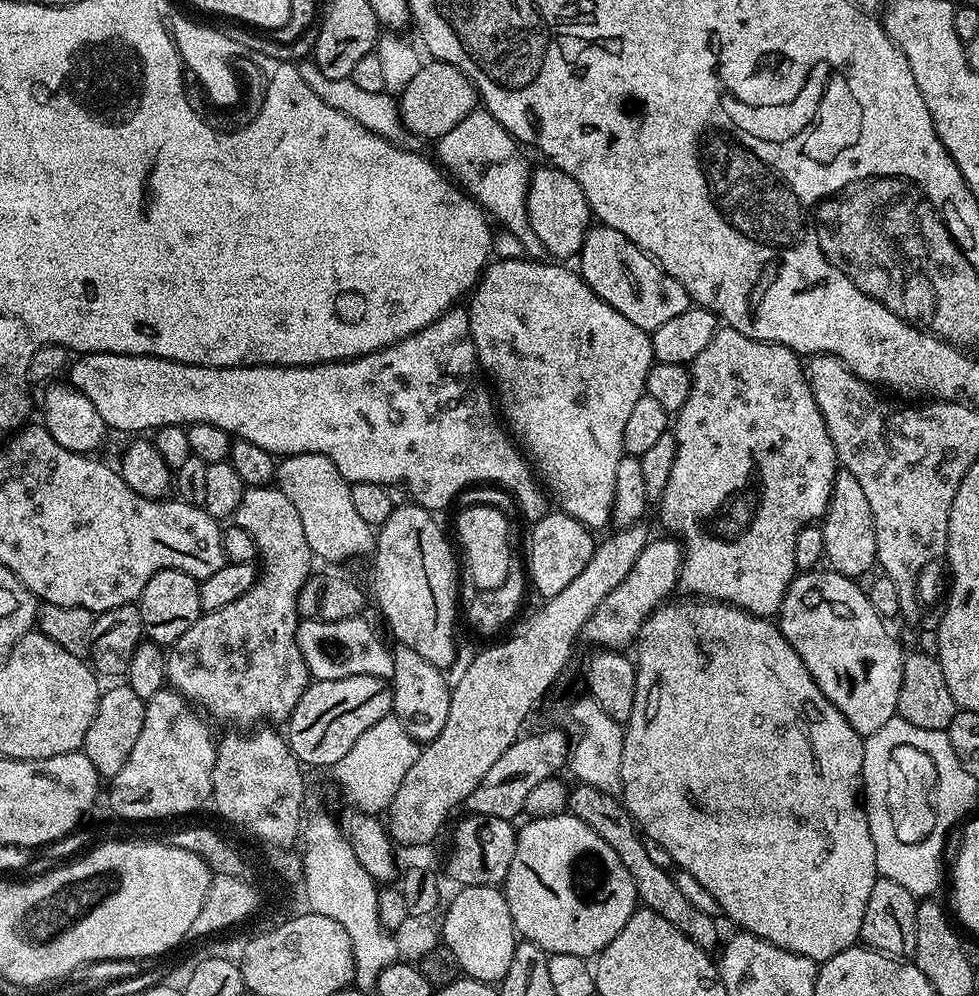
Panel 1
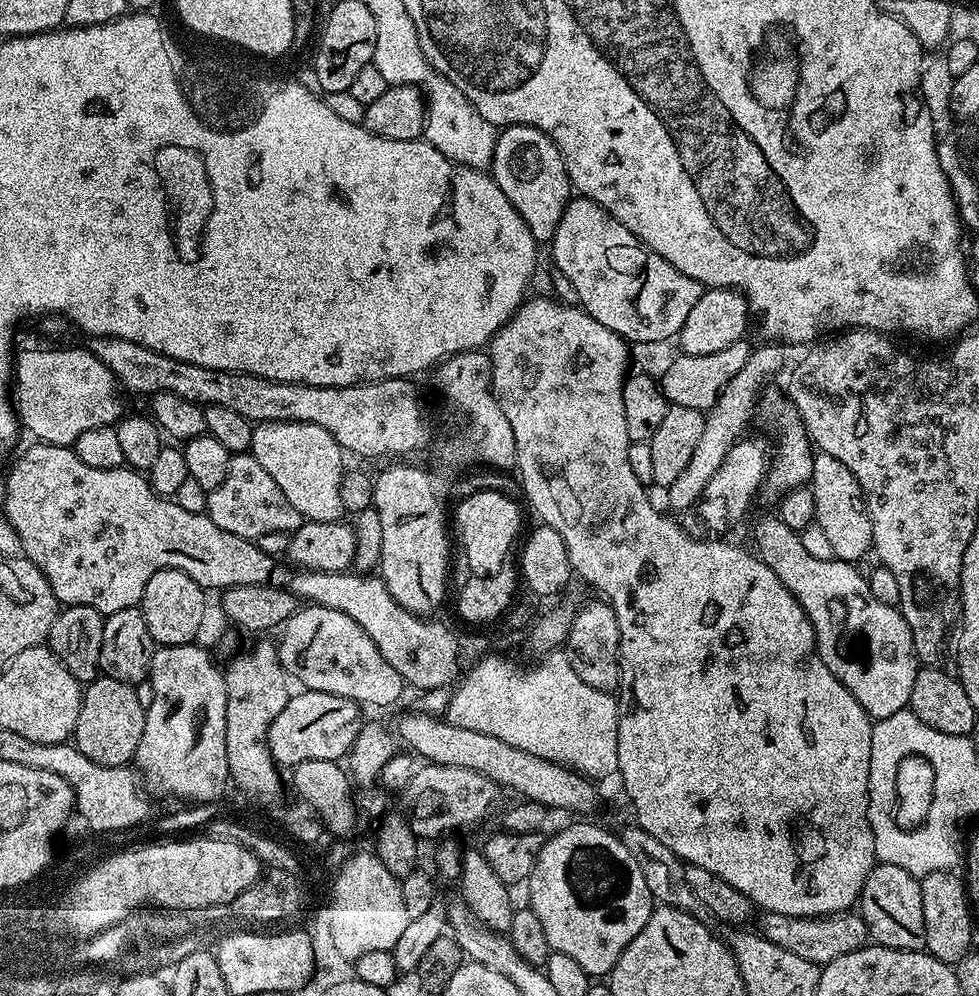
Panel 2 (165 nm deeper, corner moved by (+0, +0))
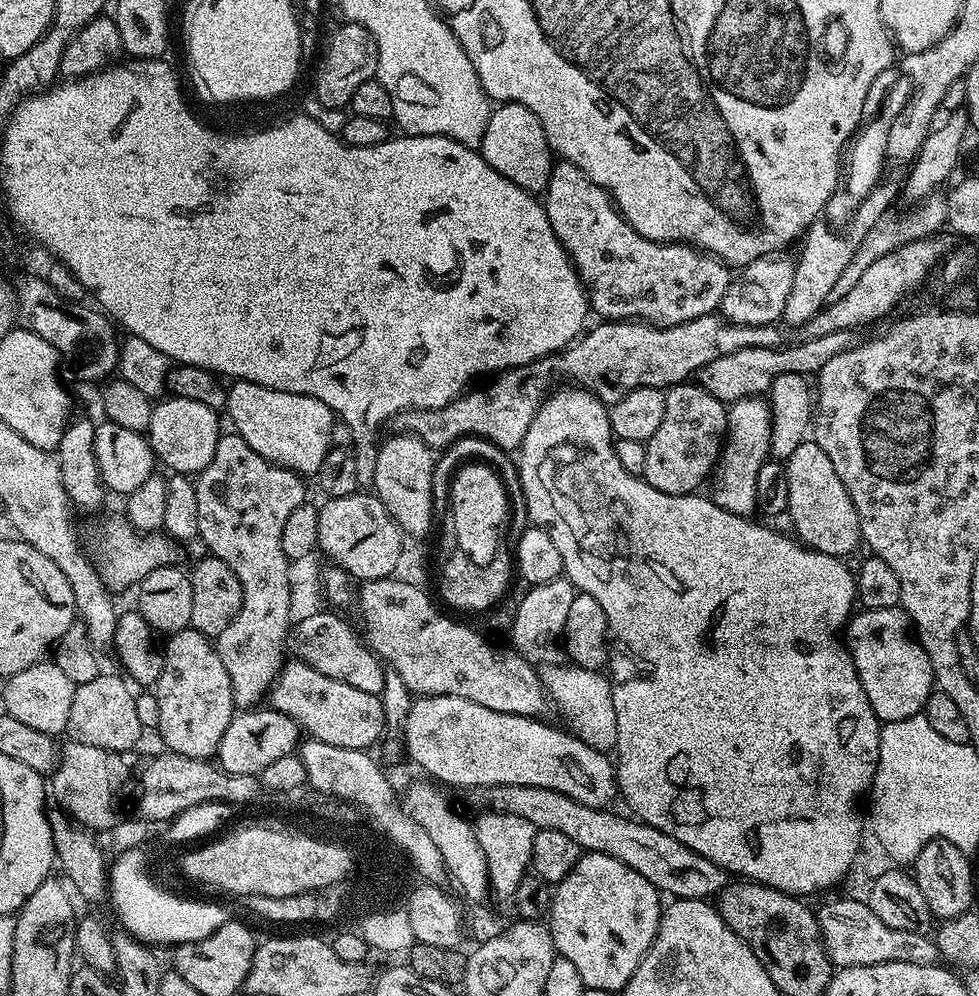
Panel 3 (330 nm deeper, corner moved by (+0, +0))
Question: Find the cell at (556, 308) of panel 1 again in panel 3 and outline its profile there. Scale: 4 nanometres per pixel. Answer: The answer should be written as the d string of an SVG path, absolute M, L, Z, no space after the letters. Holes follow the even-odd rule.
M560 386L551 394L544 397L534 422L526 430L526 438L522 438L522 446L518 453L518 467L520 470L520 481L528 507L528 519L537 528L548 532L550 538L554 538L554 546L558 554L562 554L563 575L567 576L569 582L576 587L577 592L590 594L595 598L598 606L606 610L606 622L610 633L610 655L607 667L612 668L610 679L612 682L612 693L614 694L614 718L618 718L618 730L616 731L616 746L614 749L614 763L616 766L616 787L619 795L624 796L626 803L632 807L631 815L645 824L654 826L654 830L662 830L662 834L670 834L682 842L682 846L690 846L702 858L710 858L718 867L736 878L755 880L758 884L765 884L774 890L782 890L786 894L797 898L808 898L811 892L820 892L823 888L832 888L852 868L856 855L860 852L860 799L869 795L872 787L872 779L878 766L878 754L880 753L880 729L882 722L874 714L870 706L870 698L866 698L866 690L862 690L862 682L858 678L858 670L852 661L852 653L848 651L848 645L842 639L841 633L845 631L846 625L853 615L856 599L856 577L853 569L847 568L845 561L839 556L815 552L812 548L806 548L799 539L791 535L783 536L764 524L755 524L755 519L738 514L730 514L722 510L707 495L693 494L690 496L675 496L674 494L662 494L662 490L654 490L641 477L630 474L630 470L622 467L618 462L618 454L612 434L612 427L608 424L608 408L597 400L591 392L579 386Z

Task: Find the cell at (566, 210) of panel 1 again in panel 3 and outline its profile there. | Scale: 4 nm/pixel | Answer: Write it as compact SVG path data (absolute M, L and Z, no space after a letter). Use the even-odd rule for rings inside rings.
M497 103L490 114L490 122L486 122L486 134L482 134L478 151L498 174L510 178L510 182L522 186L522 190L540 194L548 185L554 153L548 145L546 130L542 130L542 122L538 122L534 110L526 106Z

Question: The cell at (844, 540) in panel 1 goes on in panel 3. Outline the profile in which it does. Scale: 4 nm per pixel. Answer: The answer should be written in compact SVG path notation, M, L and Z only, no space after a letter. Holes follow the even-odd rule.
M805 438L787 458L784 469L790 488L786 516L787 519L792 519L791 531L806 548L822 554L848 558L862 544L858 510L854 510L854 502L846 486L842 486L842 478L838 478L834 462L826 458L826 450L822 450L822 446L818 446L815 439Z

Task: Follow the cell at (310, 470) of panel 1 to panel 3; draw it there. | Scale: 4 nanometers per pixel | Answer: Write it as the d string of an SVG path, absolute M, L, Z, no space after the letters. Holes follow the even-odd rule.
M237 380L227 385L226 413L232 419L235 435L241 436L262 458L291 472L314 474L322 466L328 449L333 447L332 423L334 417L326 402L310 398L306 394L290 394L282 390L270 390L249 380Z

